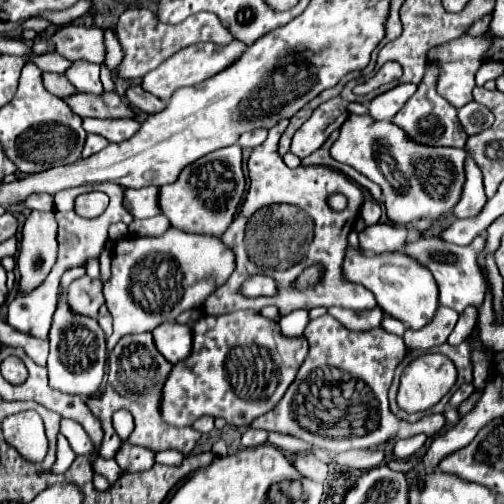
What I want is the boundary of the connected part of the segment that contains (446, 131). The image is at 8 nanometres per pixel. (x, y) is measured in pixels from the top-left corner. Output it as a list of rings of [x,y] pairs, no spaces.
[[[428,67],[424,79],[420,81],[416,93],[406,101],[406,105],[392,117],[396,125],[400,125],[412,139],[426,145],[442,145],[442,147],[464,147],[466,133],[460,127],[456,117],[456,109],[438,95],[434,83],[438,83],[438,67]]]

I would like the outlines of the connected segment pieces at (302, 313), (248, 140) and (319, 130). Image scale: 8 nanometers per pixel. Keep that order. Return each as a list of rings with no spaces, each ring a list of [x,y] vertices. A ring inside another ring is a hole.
[[[298,309],[298,311],[292,311],[292,313],[284,315],[284,317],[280,317],[278,325],[280,325],[282,335],[298,337],[298,335],[302,335],[304,327],[308,325],[308,321],[310,321],[308,319],[308,311],[306,309]]]
[[[256,129],[256,131],[246,132],[240,139],[238,139],[238,143],[242,145],[242,147],[258,147],[264,139],[267,138],[268,131],[266,129]]]
[[[334,97],[322,103],[292,137],[290,153],[294,153],[300,159],[314,153],[316,149],[322,147],[322,143],[328,139],[328,135],[334,129],[342,127],[346,119],[348,119],[348,111],[342,97]]]

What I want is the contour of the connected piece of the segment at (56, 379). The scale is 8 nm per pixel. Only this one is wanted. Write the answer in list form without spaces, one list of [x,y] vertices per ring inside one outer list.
[[[60,291],[58,307],[54,311],[50,329],[50,357],[48,357],[50,387],[80,397],[92,395],[102,385],[104,361],[106,361],[106,337],[104,331],[98,327],[98,321],[70,311],[70,305],[66,303],[66,293]]]

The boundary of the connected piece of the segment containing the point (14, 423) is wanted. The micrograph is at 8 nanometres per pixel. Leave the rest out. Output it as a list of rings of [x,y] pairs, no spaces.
[[[18,413],[2,421],[4,439],[30,461],[42,461],[48,449],[44,425],[38,413]]]

